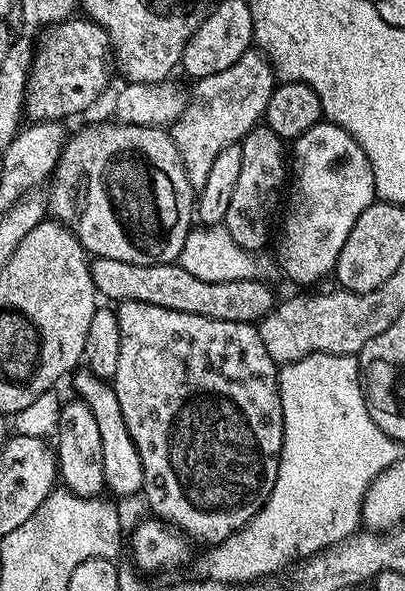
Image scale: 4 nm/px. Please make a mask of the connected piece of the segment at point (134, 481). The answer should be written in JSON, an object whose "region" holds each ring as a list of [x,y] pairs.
{"region":[[[85,369],[79,370],[73,379],[73,394],[82,399],[84,405],[88,405],[88,409],[92,409],[92,417],[96,417],[96,426],[100,429],[105,490],[111,491],[110,495],[114,497],[134,494],[137,496],[142,490],[144,469],[140,465],[140,453],[136,453],[136,445],[128,433],[128,425],[124,425],[124,413],[120,413],[120,401],[116,398],[113,386],[107,380],[96,377],[91,371]]]}

